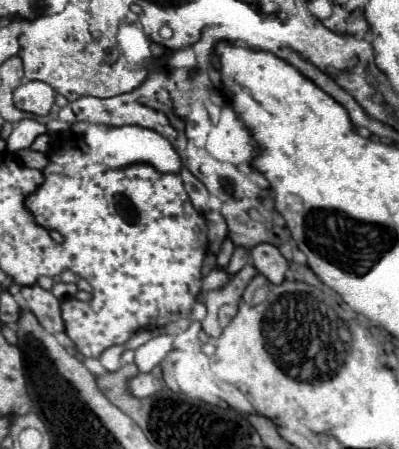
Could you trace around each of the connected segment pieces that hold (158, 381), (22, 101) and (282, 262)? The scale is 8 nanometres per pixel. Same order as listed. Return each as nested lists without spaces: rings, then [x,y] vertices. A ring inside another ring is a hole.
[[[154,367],[150,373],[138,373],[132,379],[128,379],[128,391],[140,399],[158,393],[162,387],[162,367]]]
[[[26,81],[14,93],[14,103],[18,109],[34,113],[34,115],[48,115],[54,105],[54,89],[42,81]]]
[[[258,243],[256,247],[252,247],[250,255],[252,255],[256,271],[262,273],[268,281],[272,281],[272,283],[284,281],[288,261],[280,255],[278,247],[274,247],[270,243]]]

